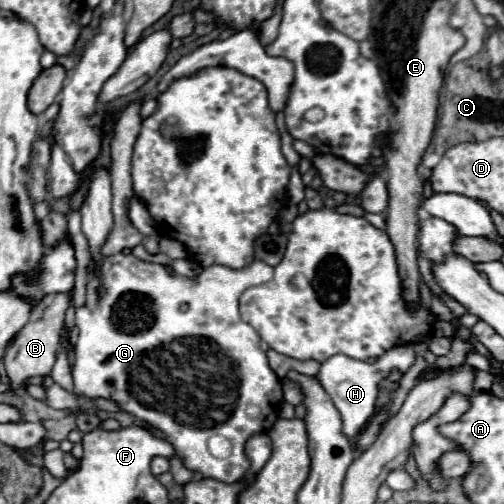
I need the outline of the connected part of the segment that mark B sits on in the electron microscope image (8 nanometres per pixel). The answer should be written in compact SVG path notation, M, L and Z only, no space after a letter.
M72 292L68 294L54 294L50 298L50 302L44 306L42 314L34 316L26 328L22 328L22 332L14 338L14 342L8 346L6 354L4 354L4 366L10 378L10 388L18 388L24 386L24 382L32 376L40 376L40 374L50 374L54 362L56 362L56 350L60 344L60 332L64 328L64 316L68 306L72 304Z

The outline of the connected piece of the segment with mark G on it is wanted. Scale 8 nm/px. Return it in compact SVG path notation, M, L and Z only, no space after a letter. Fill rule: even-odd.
M114 254L114 256L108 256L100 268L100 276L98 278L92 278L88 280L86 284L86 304L82 308L76 310L76 330L78 330L78 340L76 340L76 346L74 346L74 364L72 364L72 378L74 378L74 390L80 392L82 396L88 396L88 398L108 398L108 400L114 400L120 410L126 410L128 414L132 414L134 418L150 424L152 428L160 430L166 440L174 446L178 458L184 462L184 466L192 472L200 472L204 478L216 478L216 480L222 480L222 482L238 482L244 472L250 468L250 460L244 452L244 444L246 440L252 436L252 434L258 434L258 432L264 432L264 430L270 430L274 420L278 418L278 406L282 406L282 382L280 378L274 374L274 370L270 368L268 364L268 358L266 358L266 352L262 350L260 346L260 336L258 332L242 322L240 318L240 312L238 312L238 298L244 290L248 290L250 286L256 286L256 284L264 284L266 280L270 280L274 274L274 268L268 266L266 262L262 260L256 260L252 262L248 268L244 270L232 270L232 268L226 268L226 266L208 266L204 268L198 278L184 278L184 276L178 276L178 274L170 274L166 266L162 264L154 264L154 262L144 262L132 254L124 256L124 254ZM182 304L188 304L188 310L180 310ZM248 406L258 406L260 414L256 418L252 418L248 414ZM214 434L220 434L220 436L226 436L230 442L232 442L232 454L224 460L220 458L214 458L210 452L208 452L208 438L214 436Z

